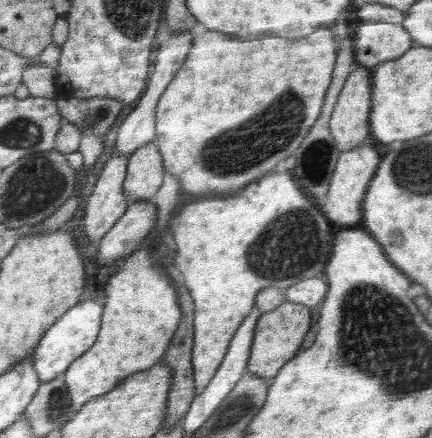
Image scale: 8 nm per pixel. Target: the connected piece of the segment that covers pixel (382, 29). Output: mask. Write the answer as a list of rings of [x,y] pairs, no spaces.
[[[366,21],[357,23],[352,31],[355,60],[371,70],[372,65],[396,59],[414,46],[411,35],[400,22]]]

